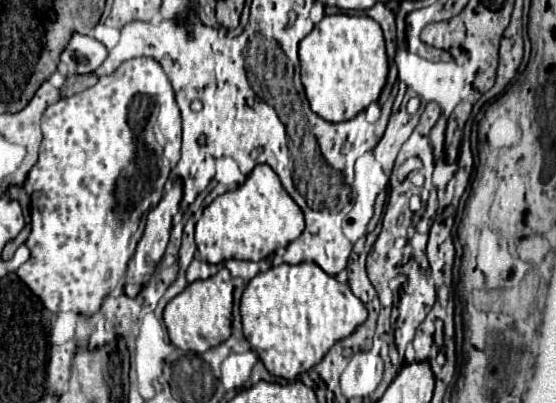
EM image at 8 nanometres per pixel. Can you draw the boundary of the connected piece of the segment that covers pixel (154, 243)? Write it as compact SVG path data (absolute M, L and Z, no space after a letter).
M177 181L161 199L161 203L147 215L147 227L137 243L137 251L129 263L123 291L125 295L137 295L141 291L141 283L149 281L165 247L169 243L169 231L173 223L173 215L179 211L181 201L181 183Z

